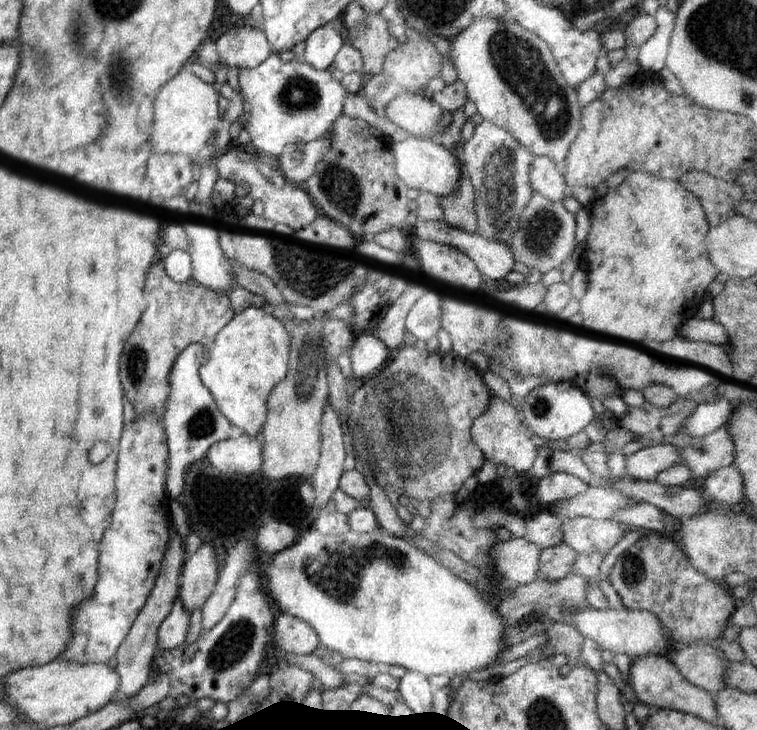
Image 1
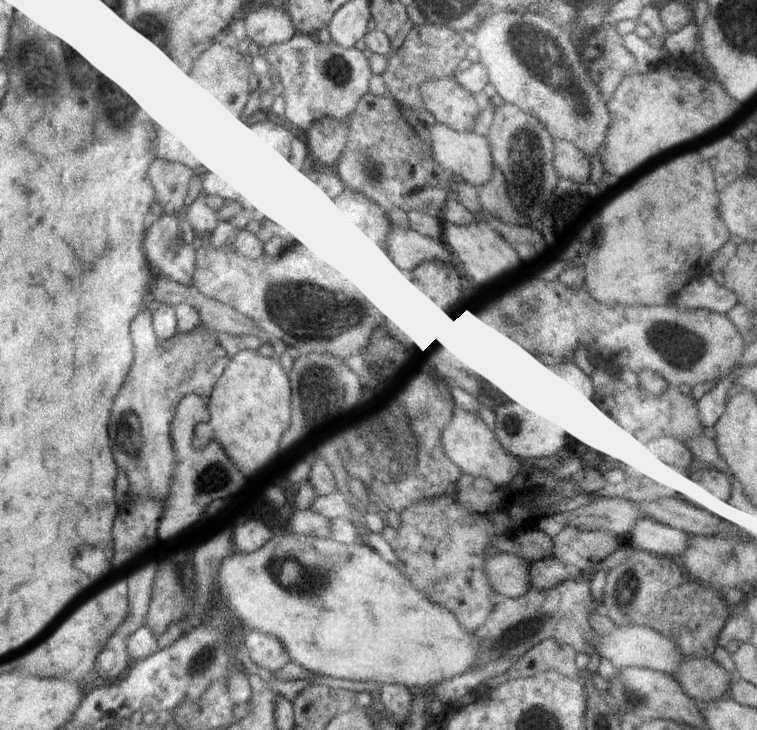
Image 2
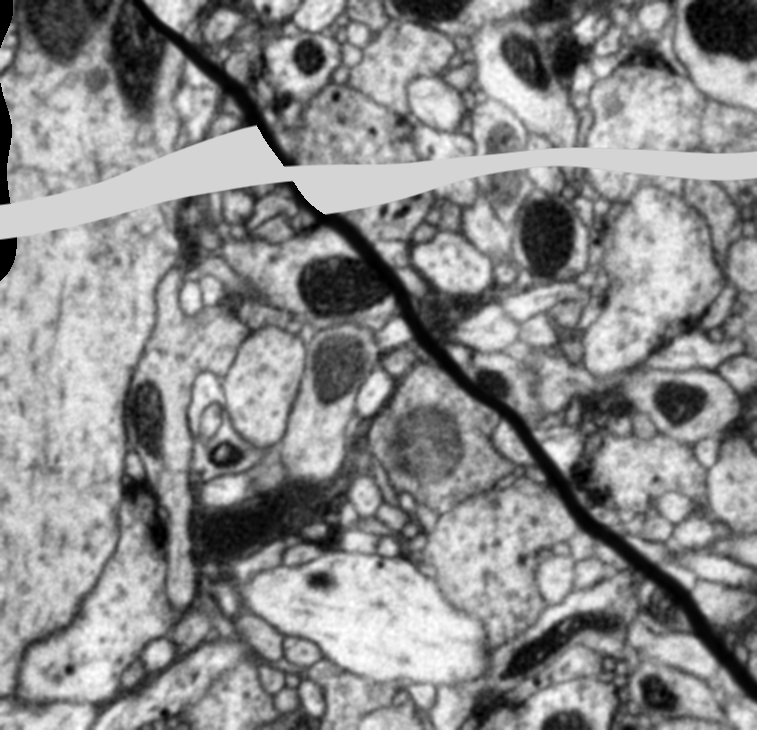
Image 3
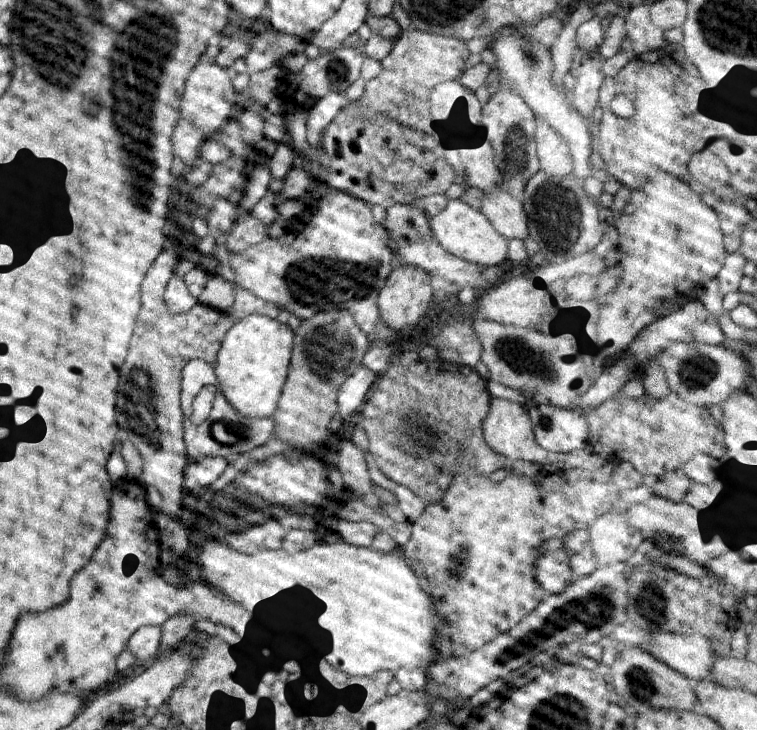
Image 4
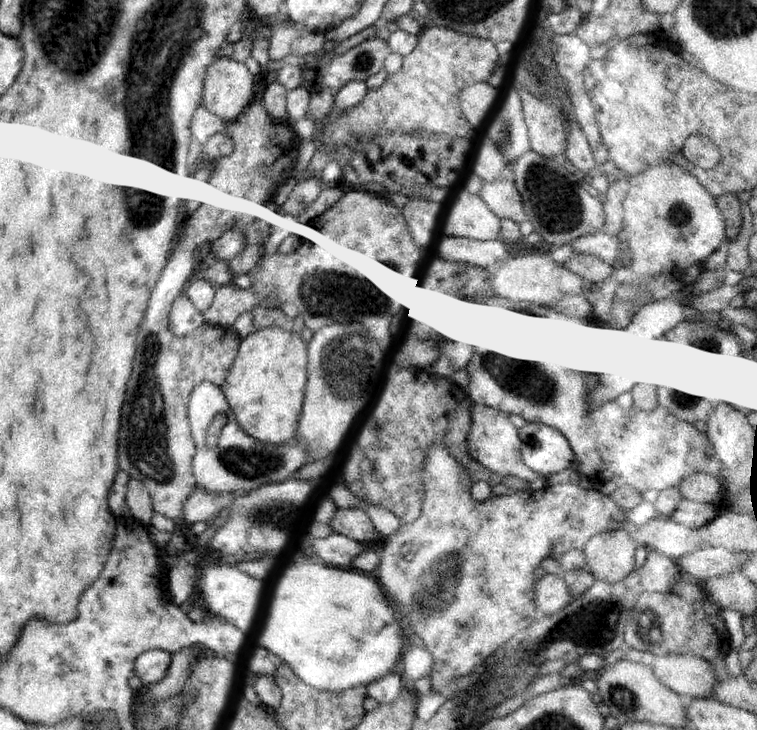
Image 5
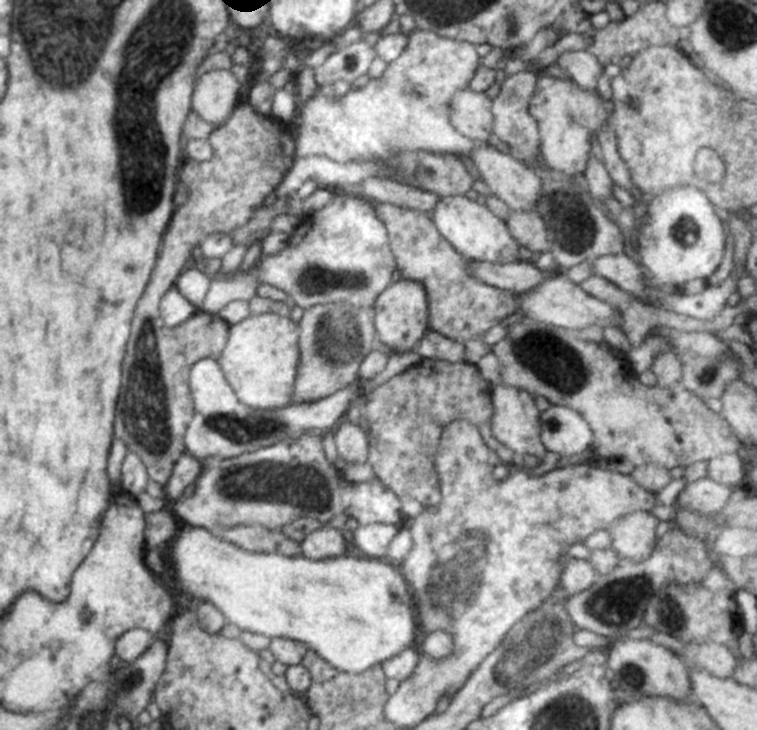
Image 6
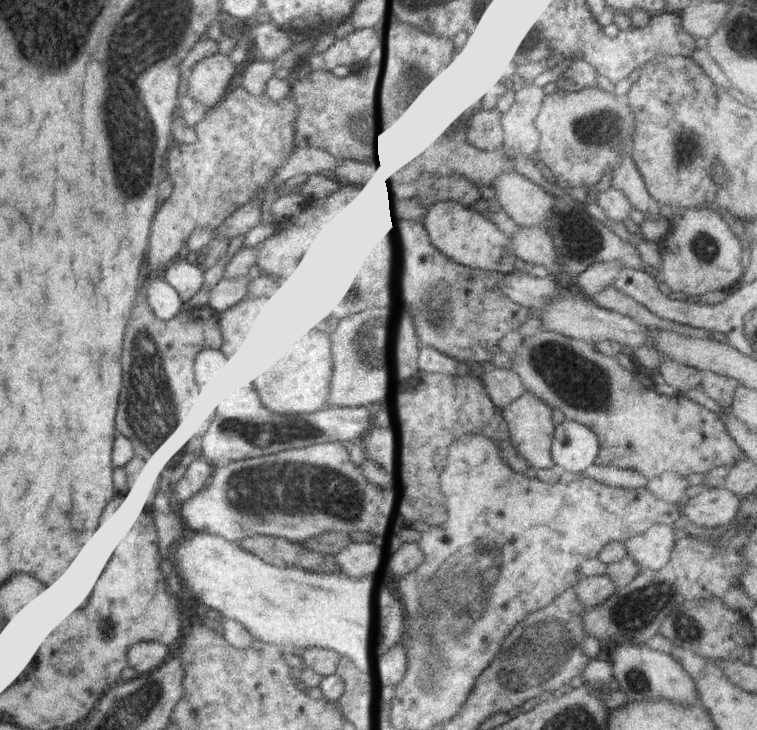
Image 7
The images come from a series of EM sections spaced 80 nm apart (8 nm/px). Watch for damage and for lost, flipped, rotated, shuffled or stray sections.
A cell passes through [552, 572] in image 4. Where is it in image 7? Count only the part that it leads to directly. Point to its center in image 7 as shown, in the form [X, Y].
[593, 591]

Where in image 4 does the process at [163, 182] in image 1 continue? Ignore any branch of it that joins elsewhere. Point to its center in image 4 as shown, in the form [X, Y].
[187, 139]

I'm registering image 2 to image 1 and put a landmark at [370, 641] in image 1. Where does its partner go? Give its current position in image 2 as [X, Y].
[345, 656]

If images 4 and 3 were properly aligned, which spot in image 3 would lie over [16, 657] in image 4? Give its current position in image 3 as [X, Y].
[20, 678]

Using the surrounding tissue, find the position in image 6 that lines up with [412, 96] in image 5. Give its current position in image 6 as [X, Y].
[392, 100]

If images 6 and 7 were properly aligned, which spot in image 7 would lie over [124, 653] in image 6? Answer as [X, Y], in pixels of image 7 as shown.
[144, 665]

